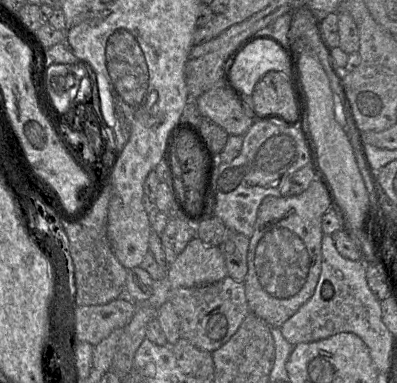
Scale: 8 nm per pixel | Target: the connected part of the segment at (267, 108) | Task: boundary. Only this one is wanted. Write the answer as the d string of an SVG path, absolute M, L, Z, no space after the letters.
M267 72L255 85L250 100L259 114L277 113L287 120L298 114L291 76L281 72Z

